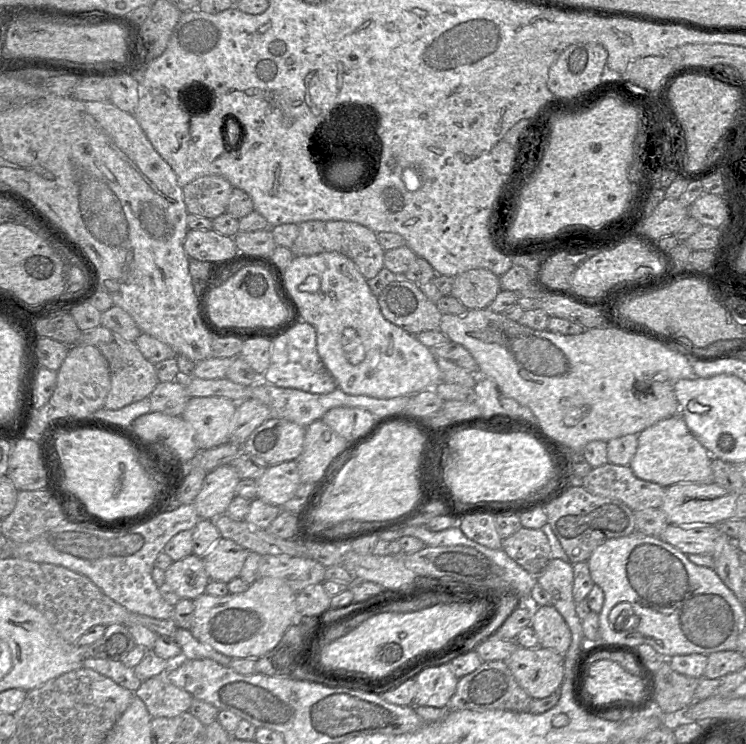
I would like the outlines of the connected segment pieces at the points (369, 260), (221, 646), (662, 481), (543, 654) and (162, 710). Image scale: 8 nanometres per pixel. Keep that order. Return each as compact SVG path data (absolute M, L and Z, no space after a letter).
M310 220L297 225L299 234L290 248L294 256L337 252L350 258L366 280L374 278L384 267L385 250L378 242L377 233L366 226L343 220Z
M258 577L244 592L225 596L203 593L194 599L190 631L197 640L226 656L258 659L276 647L297 617L296 593L279 578Z
M673 415L638 434L638 447L628 465L642 480L667 488L679 482L714 483L712 456L689 430L681 415Z
M518 647L505 662L532 699L549 697L563 682L564 656L552 649Z
M166 671L142 681L134 696L143 701L152 718L176 717L187 712L193 700L191 694L167 680Z

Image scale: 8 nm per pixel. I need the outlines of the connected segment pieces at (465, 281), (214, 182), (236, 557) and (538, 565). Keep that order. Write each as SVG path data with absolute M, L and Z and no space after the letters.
M484 268L466 271L455 276L451 295L468 310L488 308L502 290L499 278Z
M217 175L199 177L183 187L187 211L210 220L226 213L233 186Z
M220 538L202 558L211 580L228 583L239 577L249 553L233 540Z
M522 527L502 540L502 549L527 572L539 575L550 560L550 545L542 529Z

